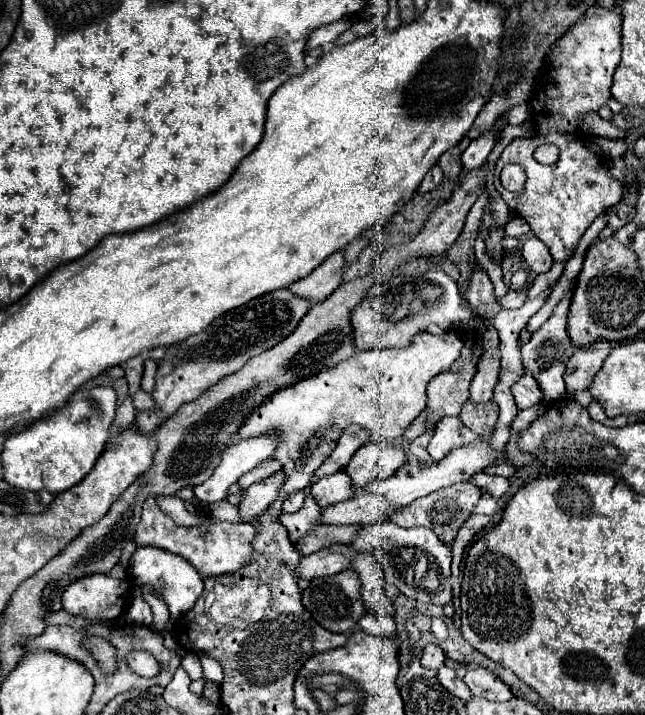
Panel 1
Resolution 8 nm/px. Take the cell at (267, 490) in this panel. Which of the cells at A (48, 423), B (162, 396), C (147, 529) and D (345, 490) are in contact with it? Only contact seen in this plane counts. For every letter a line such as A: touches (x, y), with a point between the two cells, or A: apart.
A: apart
B: apart
C: touches (246, 522)
D: apart

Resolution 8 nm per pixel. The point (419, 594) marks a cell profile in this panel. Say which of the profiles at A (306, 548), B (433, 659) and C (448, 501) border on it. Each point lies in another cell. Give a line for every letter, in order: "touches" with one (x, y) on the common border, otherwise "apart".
A: touches (354, 536)
B: apart
C: touches (420, 526)

